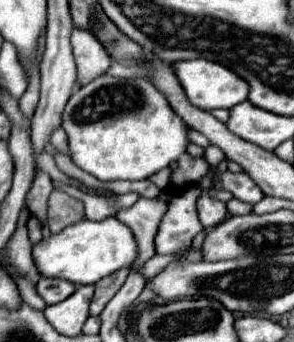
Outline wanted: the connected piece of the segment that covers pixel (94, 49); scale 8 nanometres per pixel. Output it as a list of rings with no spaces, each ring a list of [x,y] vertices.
[[[73,28],[71,34],[71,46],[75,54],[75,64],[77,64],[77,84],[89,84],[91,80],[103,76],[109,66],[111,58],[103,50],[103,46],[91,36],[89,32],[83,32],[79,28]]]

